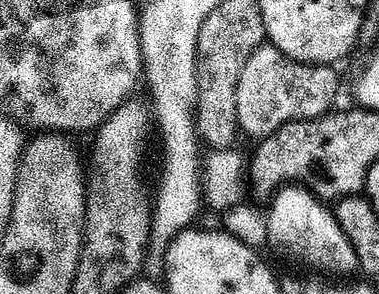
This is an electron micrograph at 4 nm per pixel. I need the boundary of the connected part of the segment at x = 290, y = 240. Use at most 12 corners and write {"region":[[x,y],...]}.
{"region":[[306,187],[276,191],[268,247],[333,276],[359,261],[334,213]]}

